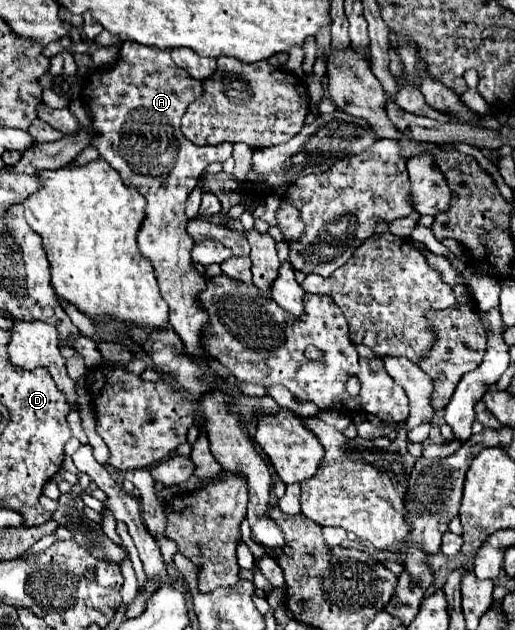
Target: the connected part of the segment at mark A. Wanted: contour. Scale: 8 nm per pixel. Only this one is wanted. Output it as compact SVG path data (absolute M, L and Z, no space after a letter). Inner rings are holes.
M125 41L121 45L119 59L113 67L109 69L99 69L91 75L87 81L83 95L89 103L91 111L91 125L93 125L93 135L91 135L91 145L99 151L99 155L121 175L123 183L135 191L139 191L145 201L147 201L147 217L145 223L141 225L141 231L137 235L139 251L143 257L147 257L155 269L155 277L161 289L161 297L169 303L169 319L173 331L181 337L183 347L189 357L195 359L195 363L209 365L211 357L207 355L203 337L207 335L209 329L209 315L199 303L199 293L207 287L205 277L195 269L193 259L191 259L191 249L195 241L187 235L185 231L185 199L187 195L195 189L199 175L203 169L213 163L213 161L227 161L233 153L233 143L221 143L221 145L193 145L185 135L181 135L181 115L185 113L185 107L201 97L203 83L199 79L193 79L185 69L177 67L171 59L169 49L157 49L157 47L145 47L141 43Z

